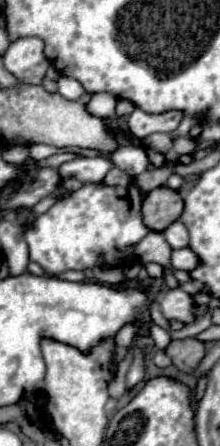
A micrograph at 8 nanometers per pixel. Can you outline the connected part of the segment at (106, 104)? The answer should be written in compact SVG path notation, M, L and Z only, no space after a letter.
M94 94L92 100L86 104L86 110L88 110L88 114L92 114L96 118L106 120L106 118L112 118L114 106L116 106L114 96L110 96L110 94Z

